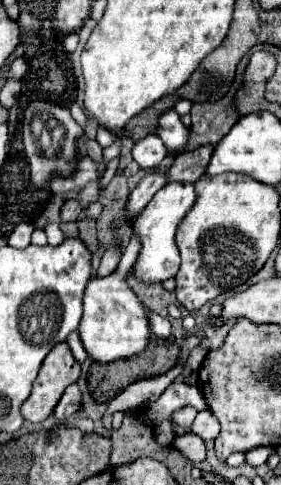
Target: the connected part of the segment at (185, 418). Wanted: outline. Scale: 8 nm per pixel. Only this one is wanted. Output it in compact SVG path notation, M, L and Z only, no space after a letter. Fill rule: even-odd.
M180 408L172 414L172 420L184 428L184 430L190 430L192 428L192 422L194 422L194 416L196 416L196 410L194 408Z

